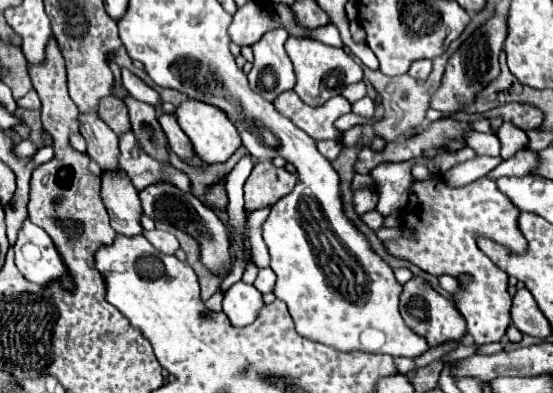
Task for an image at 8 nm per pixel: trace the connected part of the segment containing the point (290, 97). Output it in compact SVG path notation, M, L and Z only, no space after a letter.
M294 90L280 94L274 106L278 108L278 112L290 118L298 128L308 132L314 140L336 140L338 130L334 128L334 122L342 114L350 112L350 104L342 96L334 96L334 100L328 100L326 104L312 108L304 104Z

